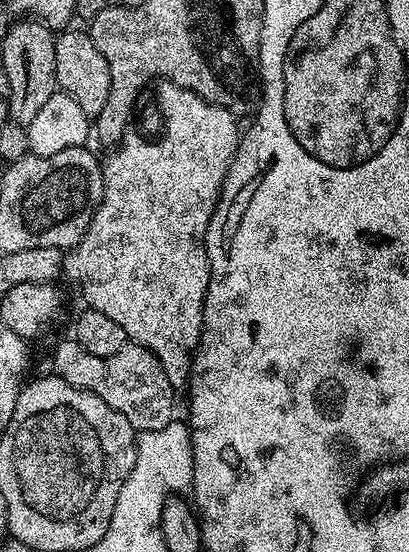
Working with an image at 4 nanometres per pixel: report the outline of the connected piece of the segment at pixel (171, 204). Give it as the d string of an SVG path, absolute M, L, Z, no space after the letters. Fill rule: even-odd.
M161 80L156 87L156 101L164 116L164 137L147 141L129 132L109 152L113 153L102 165L104 194L93 208L92 222L76 246L74 256L80 289L87 304L114 319L131 344L146 347L153 353L158 363L162 363L173 390L180 391L187 386L192 373L192 355L200 343L204 326L204 300L210 283L204 236L236 153L237 118L230 110L202 99L181 85Z

